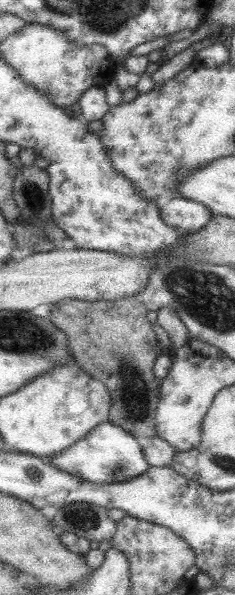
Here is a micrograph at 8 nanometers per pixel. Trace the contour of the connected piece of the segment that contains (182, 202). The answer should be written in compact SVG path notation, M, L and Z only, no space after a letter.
M175 197L159 208L161 218L181 233L195 233L202 230L212 219L210 208L188 198Z

